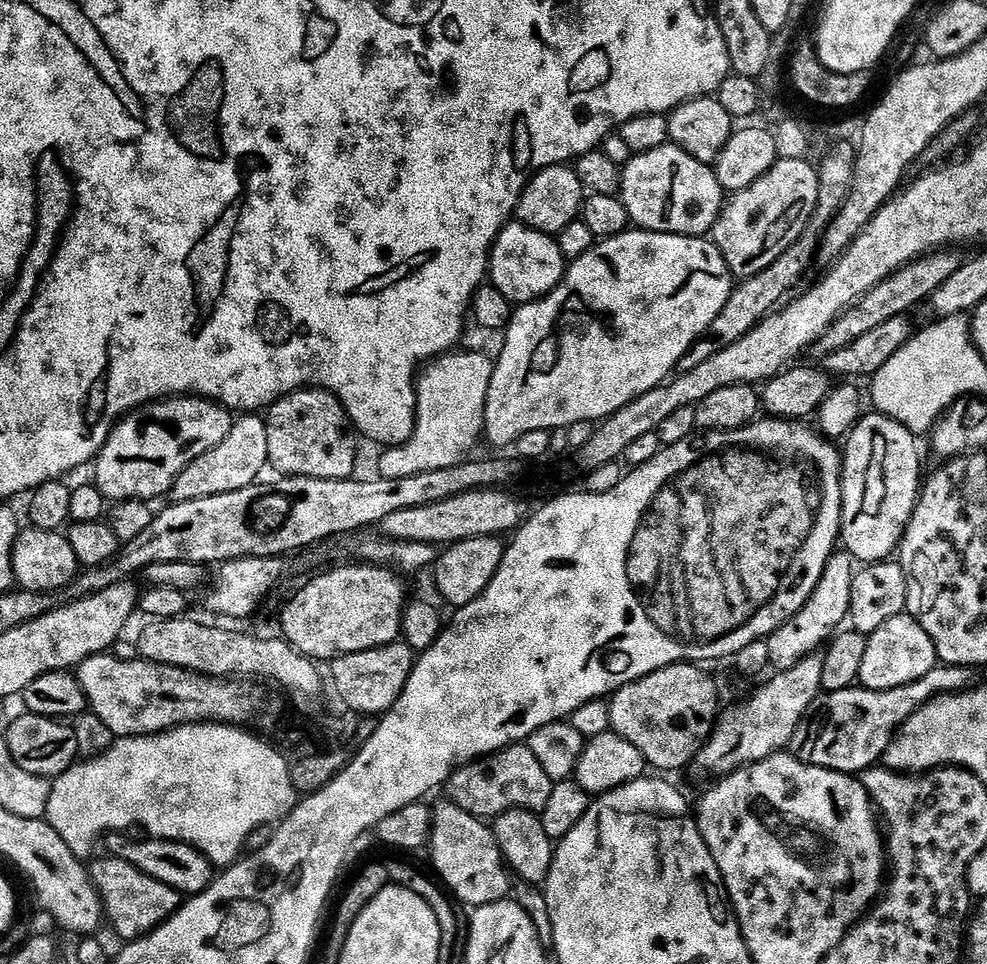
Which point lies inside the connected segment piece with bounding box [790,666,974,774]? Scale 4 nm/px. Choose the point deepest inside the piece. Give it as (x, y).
(848, 730)

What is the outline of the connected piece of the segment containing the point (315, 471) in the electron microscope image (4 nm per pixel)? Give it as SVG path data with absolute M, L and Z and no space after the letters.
M309 386L282 396L267 409L266 421L269 432L268 463L284 475L281 477L346 480L355 473L352 471L356 468L357 437L344 415L344 405L331 392Z

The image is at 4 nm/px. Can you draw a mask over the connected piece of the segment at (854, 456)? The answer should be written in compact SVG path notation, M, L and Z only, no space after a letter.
M872 410L861 415L855 426L846 437L842 448L842 467L840 481L842 482L842 514L840 515L840 540L843 551L852 557L853 561L864 566L876 566L888 555L895 553L900 547L900 540L916 502L920 498L922 487L922 472L920 476L920 448L916 445L917 433L911 432L902 422L882 415L881 412Z

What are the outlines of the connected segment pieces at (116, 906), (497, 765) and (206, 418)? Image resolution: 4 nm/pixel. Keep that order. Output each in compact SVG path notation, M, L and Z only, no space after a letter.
M119 858L108 859L112 860L96 860L90 864L90 875L96 893L104 903L107 923L112 923L112 928L121 936L121 941L131 942L139 940L141 936L147 936L180 909L181 893L150 878L150 874L142 874L142 870L138 870L130 862Z
M521 742L503 748L501 752L483 756L464 768L457 768L448 780L446 793L451 803L457 804L471 816L495 818L515 808L525 808L527 812L539 814L550 799L553 783L527 743Z
M189 394L174 396L145 404L143 408L128 413L112 429L110 438L102 446L100 455L94 461L96 478L94 485L100 491L105 501L119 502L122 500L155 501L155 496L171 493L172 484L187 466L196 458L202 457L207 451L214 450L227 435L230 434L234 416L224 405L216 403L211 398Z

